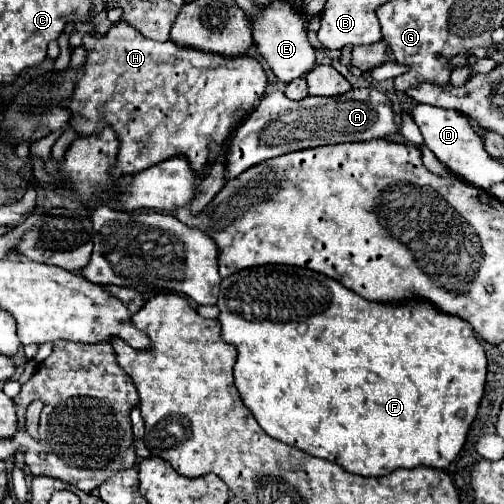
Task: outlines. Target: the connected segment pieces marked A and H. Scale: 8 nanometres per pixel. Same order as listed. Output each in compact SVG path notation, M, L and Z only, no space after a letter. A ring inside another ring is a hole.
M351 89L349 93L337 97L305 97L301 101L291 101L285 93L275 91L261 99L257 109L237 127L231 135L227 151L227 181L243 173L245 169L299 149L347 143L347 141L369 141L381 139L397 131L393 121L391 101L385 93L377 89Z
M125 21L113 25L105 37L95 39L93 35L83 35L83 47L87 49L87 59L83 65L85 75L79 79L79 83L75 83L75 95L71 103L67 103L67 111L71 111L69 127L77 133L77 137L91 137L101 133L103 127L113 127L121 143L117 163L111 169L113 179L135 175L175 155L185 157L191 169L197 175L203 175L209 163L209 143L223 143L237 121L259 103L267 87L265 71L253 57L241 55L235 59L225 59L221 55L177 47L173 41L157 43L143 37Z

